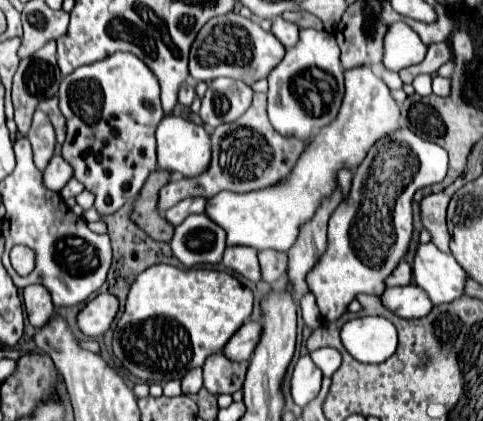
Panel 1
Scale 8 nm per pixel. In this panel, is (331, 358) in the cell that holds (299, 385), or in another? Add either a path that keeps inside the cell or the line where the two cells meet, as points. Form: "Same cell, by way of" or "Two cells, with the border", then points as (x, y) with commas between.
Two cells, with the border (309, 354), (313, 362), (316, 364), (317, 368), (319, 368), (319, 370), (321, 370), (321, 372), (323, 373), (323, 377)

